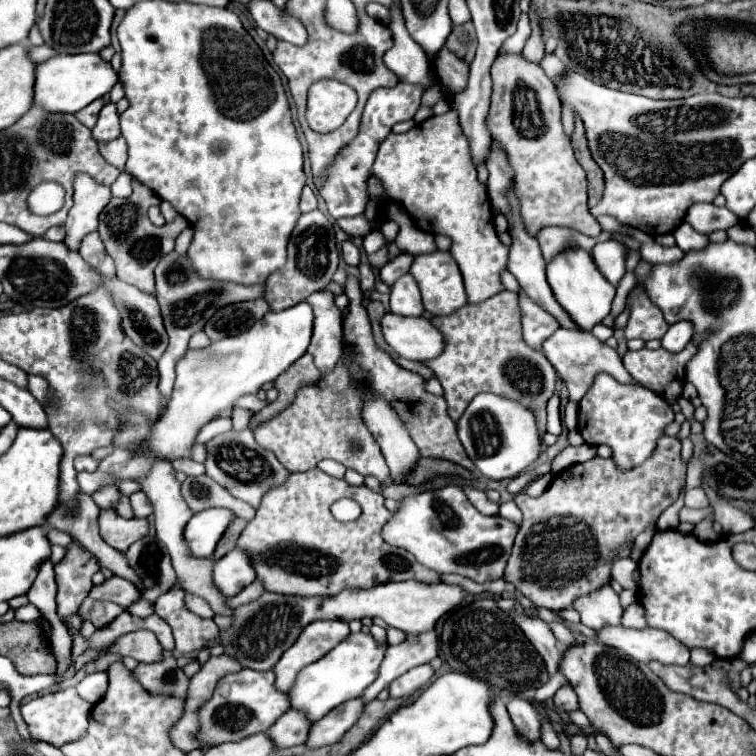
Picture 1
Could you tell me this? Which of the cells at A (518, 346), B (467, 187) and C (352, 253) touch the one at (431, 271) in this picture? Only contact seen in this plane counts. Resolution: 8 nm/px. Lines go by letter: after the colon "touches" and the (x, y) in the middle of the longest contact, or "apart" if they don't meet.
A: touches (450, 313)
B: touches (461, 275)
C: apart

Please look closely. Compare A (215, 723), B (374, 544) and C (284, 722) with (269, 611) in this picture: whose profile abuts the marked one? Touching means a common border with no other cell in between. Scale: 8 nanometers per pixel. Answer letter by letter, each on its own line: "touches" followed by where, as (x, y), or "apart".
A: touches (257, 669)
B: touches (352, 589)
C: apart

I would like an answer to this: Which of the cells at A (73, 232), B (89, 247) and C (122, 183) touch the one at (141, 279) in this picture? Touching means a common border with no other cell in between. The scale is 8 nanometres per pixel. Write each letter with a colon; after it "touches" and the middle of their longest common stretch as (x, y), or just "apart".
A: touches (100, 213)
B: touches (107, 253)
C: touches (129, 195)

